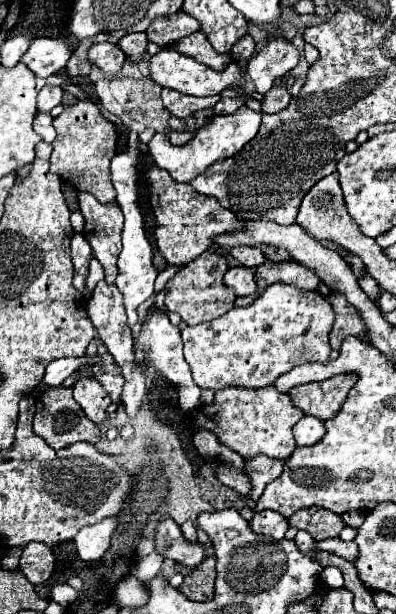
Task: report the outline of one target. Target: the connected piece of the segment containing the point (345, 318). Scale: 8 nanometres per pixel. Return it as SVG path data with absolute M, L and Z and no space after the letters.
M328 294L328 300L336 312L336 320L334 320L334 328L330 332L330 346L334 350L340 350L340 344L346 336L358 336L360 332L364 332L366 328L362 326L362 320L358 316L358 310L348 304L348 300L342 294Z

